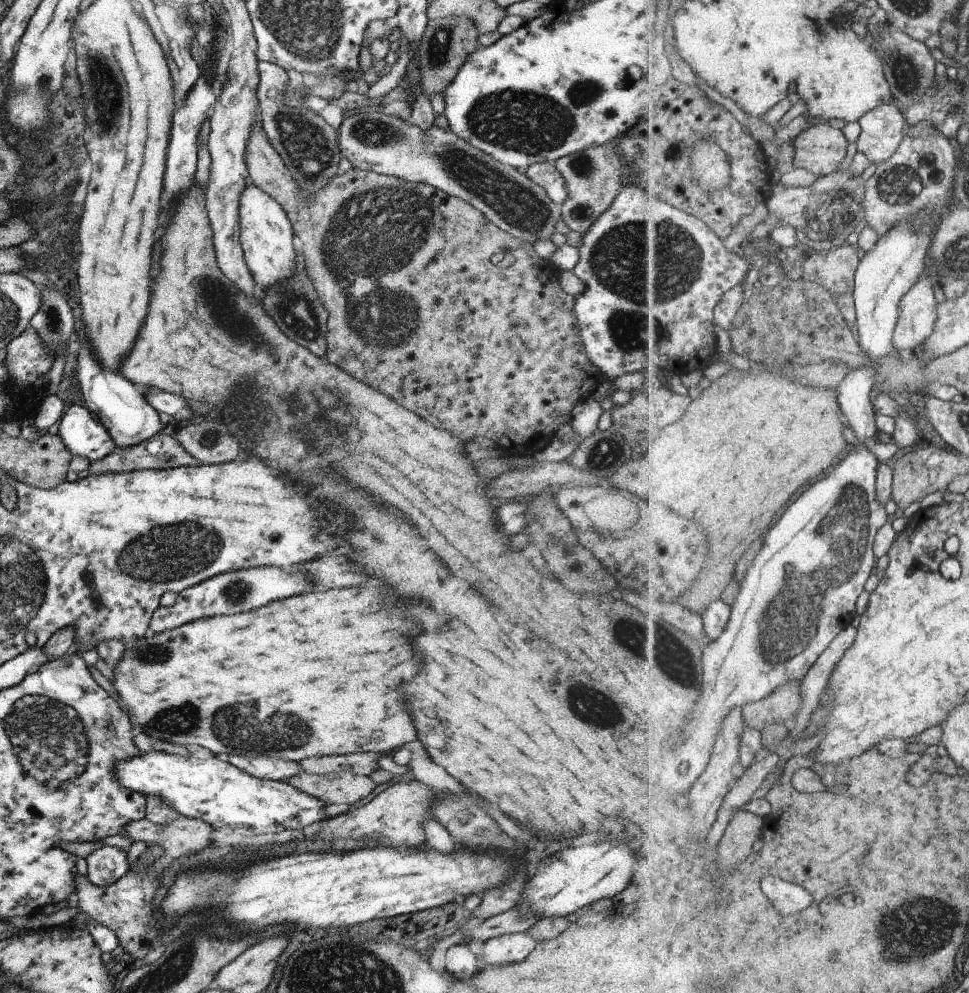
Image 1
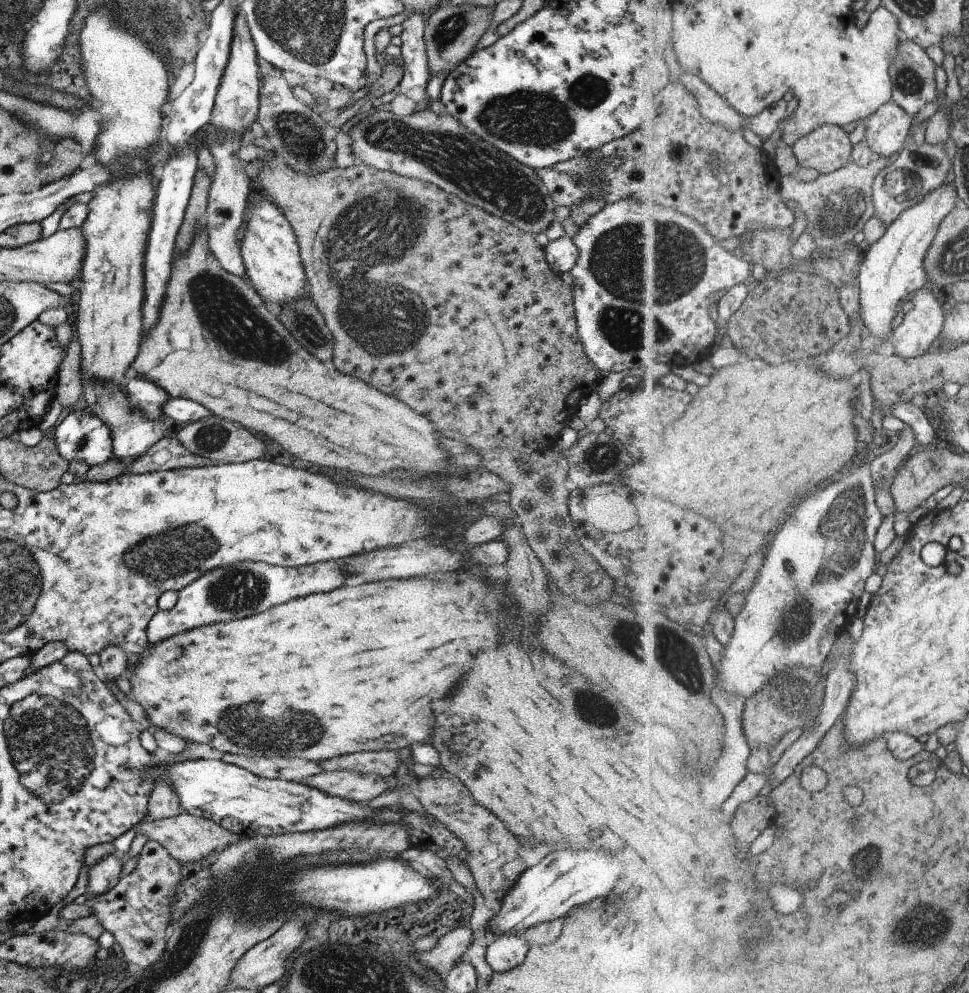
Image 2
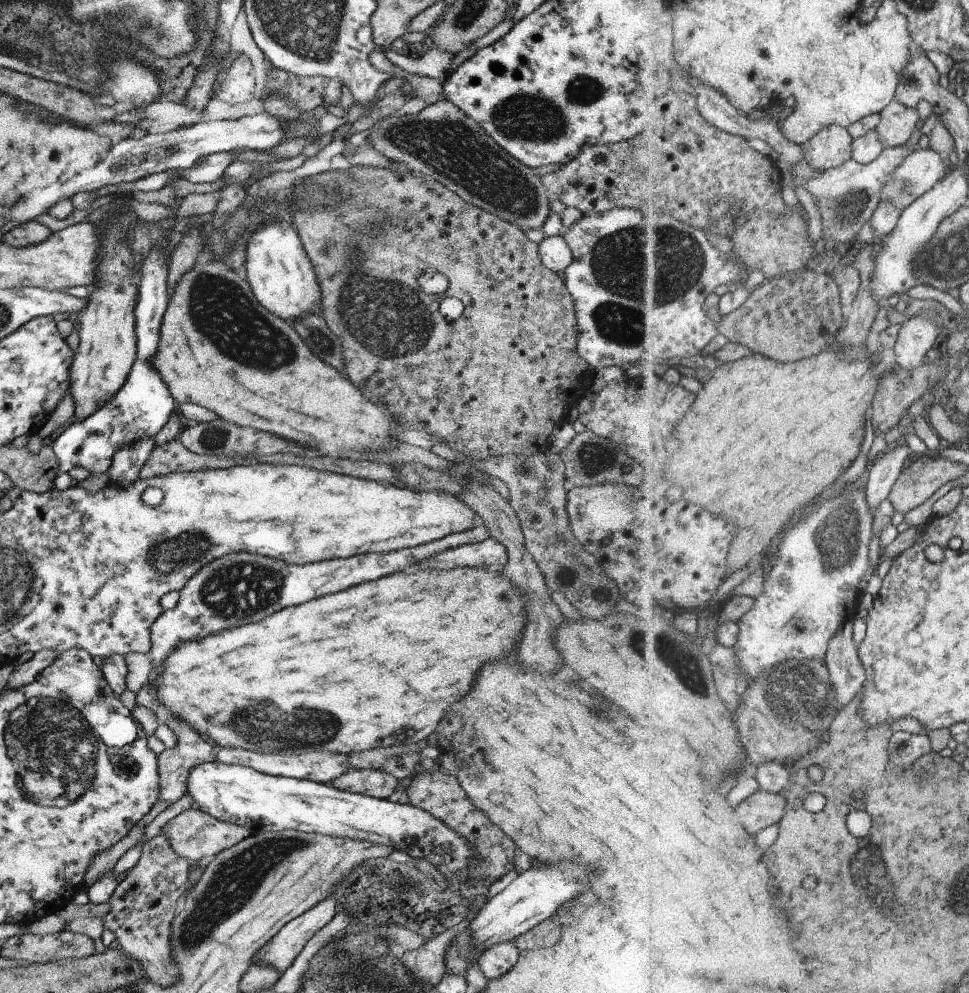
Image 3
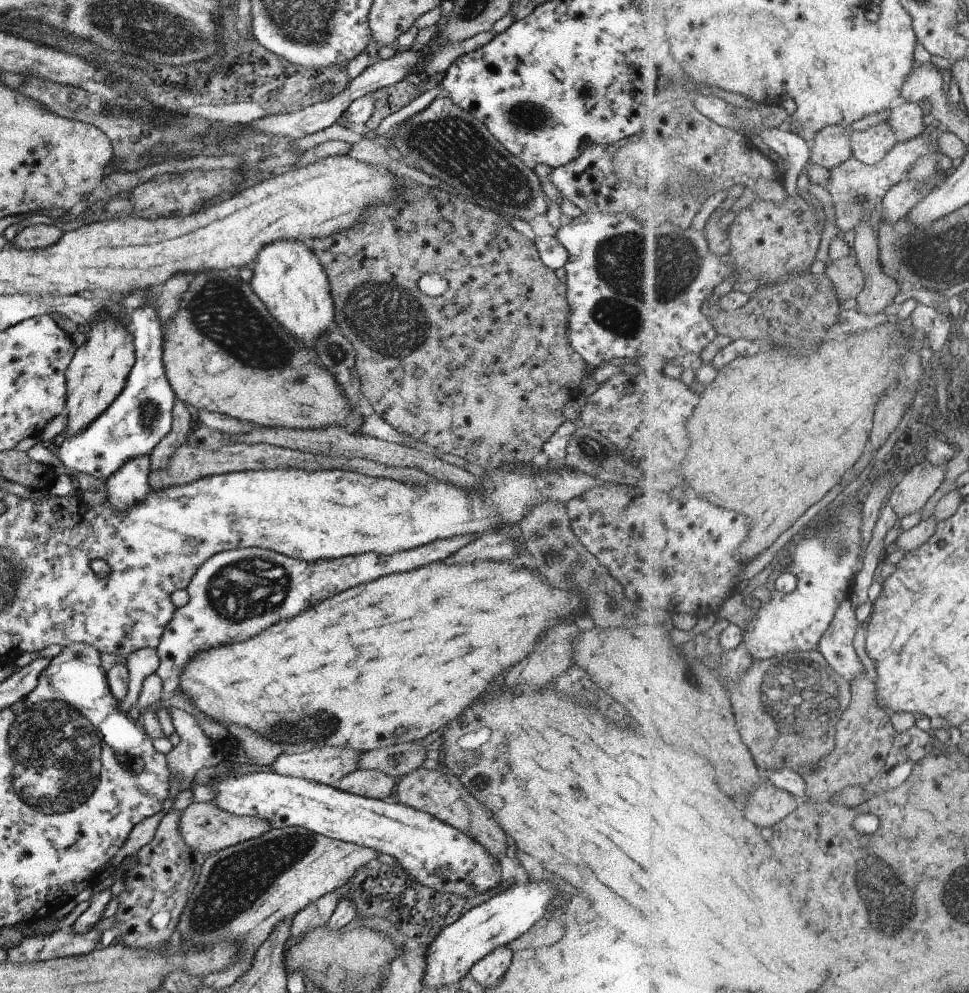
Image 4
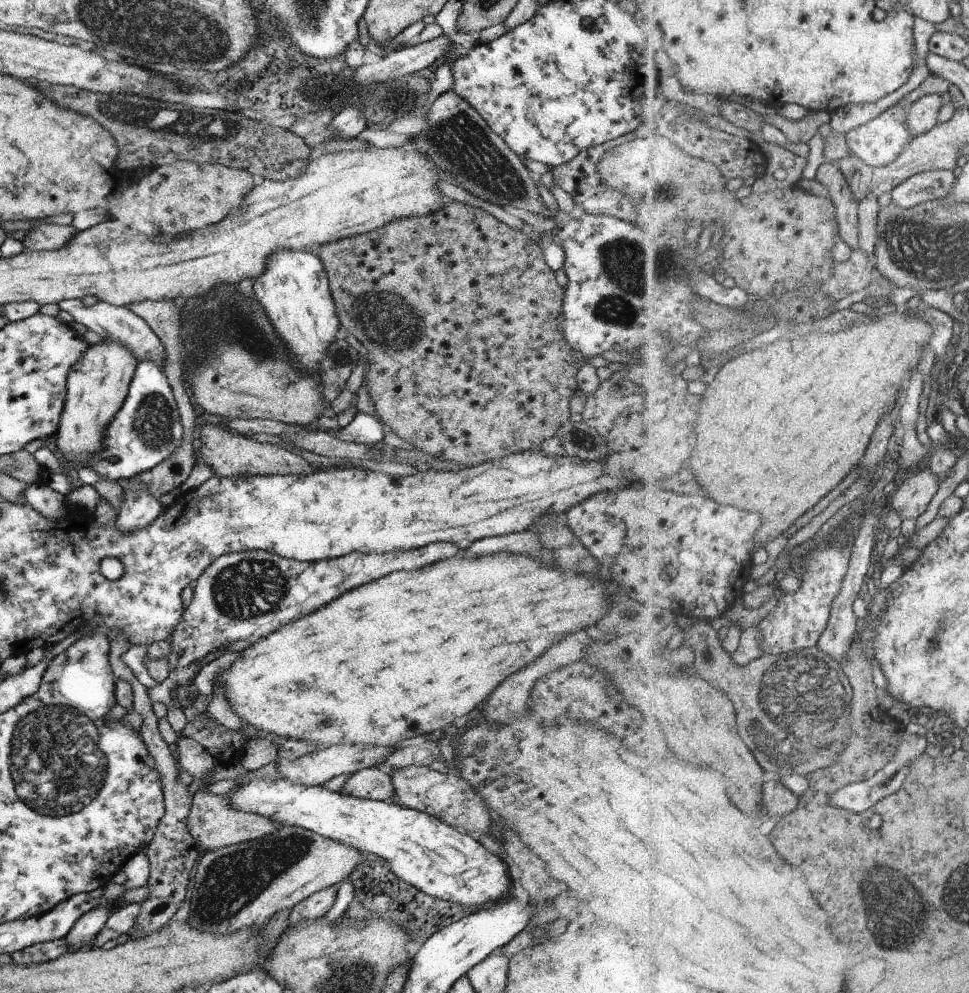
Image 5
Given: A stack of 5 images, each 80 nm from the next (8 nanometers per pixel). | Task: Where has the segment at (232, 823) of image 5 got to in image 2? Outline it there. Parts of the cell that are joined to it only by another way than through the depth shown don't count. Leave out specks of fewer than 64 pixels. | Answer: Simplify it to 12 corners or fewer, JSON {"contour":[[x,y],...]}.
{"contour":[[185,812],[139,822],[135,834],[184,864],[229,844],[227,832]]}

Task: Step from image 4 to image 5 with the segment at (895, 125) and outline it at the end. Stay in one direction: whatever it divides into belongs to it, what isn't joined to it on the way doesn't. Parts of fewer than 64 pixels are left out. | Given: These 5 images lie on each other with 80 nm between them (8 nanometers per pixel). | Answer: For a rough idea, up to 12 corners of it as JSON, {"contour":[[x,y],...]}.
{"contour":[[940,94],[921,97],[910,108],[914,136],[937,126]]}

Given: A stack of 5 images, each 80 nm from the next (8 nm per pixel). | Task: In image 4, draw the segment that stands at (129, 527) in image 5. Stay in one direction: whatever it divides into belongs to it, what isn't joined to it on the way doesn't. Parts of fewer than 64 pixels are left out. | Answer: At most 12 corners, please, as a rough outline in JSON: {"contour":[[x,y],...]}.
{"contour":[[149,456],[127,460],[104,481],[109,508],[143,504]]}

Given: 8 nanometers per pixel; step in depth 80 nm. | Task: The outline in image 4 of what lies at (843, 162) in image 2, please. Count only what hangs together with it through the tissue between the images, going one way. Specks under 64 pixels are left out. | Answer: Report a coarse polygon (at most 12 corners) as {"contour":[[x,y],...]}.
{"contour":[[849,127],[816,134],[812,163],[832,170],[854,156]]}

